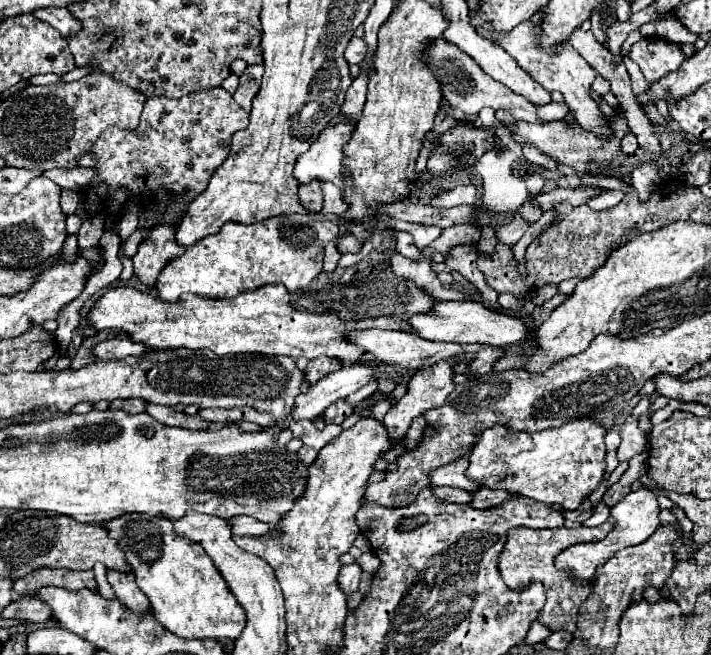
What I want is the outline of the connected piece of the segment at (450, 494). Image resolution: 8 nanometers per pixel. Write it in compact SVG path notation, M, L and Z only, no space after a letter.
M434 487L434 493L438 495L438 499L442 501L450 501L450 503L470 503L472 495L468 491L462 491L462 489L454 489L454 487Z

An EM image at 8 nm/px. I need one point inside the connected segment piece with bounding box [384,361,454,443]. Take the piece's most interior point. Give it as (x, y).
(429, 387)

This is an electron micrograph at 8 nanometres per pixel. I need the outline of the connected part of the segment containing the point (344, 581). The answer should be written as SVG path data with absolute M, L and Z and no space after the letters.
M352 563L352 565L344 565L340 575L338 575L338 583L342 587L342 591L346 595L358 591L358 583L360 583L360 575L362 575L362 569L358 567L358 563Z

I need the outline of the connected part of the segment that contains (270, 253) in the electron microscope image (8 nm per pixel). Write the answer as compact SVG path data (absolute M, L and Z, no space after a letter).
M280 215L270 217L262 223L254 225L242 225L242 223L226 223L218 235L208 235L202 241L198 241L194 247L188 247L184 255L174 259L162 269L162 275L158 275L156 291L160 299L164 301L178 301L182 293L196 293L212 299L230 299L236 297L242 291L254 291L258 287L270 285L270 283L282 283L288 287L290 293L306 289L316 275L322 271L322 257L324 247L332 239L340 235L340 229L332 221L316 221L308 215Z

